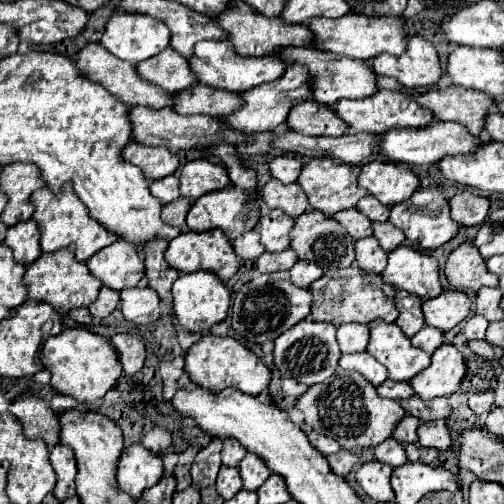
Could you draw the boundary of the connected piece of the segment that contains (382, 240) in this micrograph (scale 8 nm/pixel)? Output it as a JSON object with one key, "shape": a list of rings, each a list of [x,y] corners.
{"shape":[[[373,222],[373,230],[375,230],[373,236],[379,240],[379,244],[381,244],[381,248],[385,252],[395,250],[403,242],[403,238],[405,238],[403,230],[393,226],[391,222]]]}

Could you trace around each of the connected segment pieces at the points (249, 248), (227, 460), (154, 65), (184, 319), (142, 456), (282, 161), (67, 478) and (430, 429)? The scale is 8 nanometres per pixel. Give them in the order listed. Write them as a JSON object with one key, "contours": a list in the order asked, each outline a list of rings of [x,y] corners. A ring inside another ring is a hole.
{"contours":[[[[251,230],[249,234],[239,236],[233,242],[233,248],[235,248],[235,252],[241,260],[257,260],[265,252],[265,248],[259,242],[259,234],[255,230]]],[[[227,438],[227,440],[223,442],[221,462],[223,462],[223,466],[239,466],[239,462],[243,460],[245,454],[247,454],[247,450],[239,444],[239,440]]],[[[173,48],[163,50],[159,56],[149,58],[147,62],[141,62],[137,70],[141,78],[159,84],[167,92],[181,92],[197,82],[195,74],[191,72],[189,60]]],[[[193,272],[181,274],[173,284],[173,316],[175,326],[191,332],[191,334],[205,334],[209,328],[227,318],[231,306],[231,294],[219,278],[211,272]]],[[[135,444],[123,450],[117,466],[119,488],[133,498],[139,498],[143,490],[155,486],[163,476],[163,460],[143,444]]],[[[277,156],[269,162],[271,176],[283,184],[293,184],[301,174],[303,162],[297,156]]],[[[57,442],[51,450],[51,464],[57,474],[57,484],[53,488],[55,498],[69,498],[75,496],[75,474],[77,474],[77,464],[73,450],[69,446],[63,446]]],[[[421,422],[419,424],[419,444],[425,448],[449,450],[453,446],[449,428],[445,422]]]]}

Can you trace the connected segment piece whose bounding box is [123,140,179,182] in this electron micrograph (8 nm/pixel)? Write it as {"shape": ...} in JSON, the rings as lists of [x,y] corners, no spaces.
{"shape":[[[131,140],[125,146],[123,158],[127,162],[139,166],[149,182],[159,180],[159,178],[169,176],[169,174],[175,174],[175,170],[179,168],[179,158],[173,152],[169,152],[167,148],[143,146],[135,140]]]}

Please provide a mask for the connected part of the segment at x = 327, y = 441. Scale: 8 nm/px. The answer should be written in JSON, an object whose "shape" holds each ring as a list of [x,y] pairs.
{"shape":[[[309,432],[307,436],[309,436],[311,446],[313,446],[317,452],[321,452],[323,456],[327,456],[327,454],[335,454],[335,452],[341,450],[341,446],[339,446],[333,438],[327,438],[327,436],[317,434],[317,432]]]}

